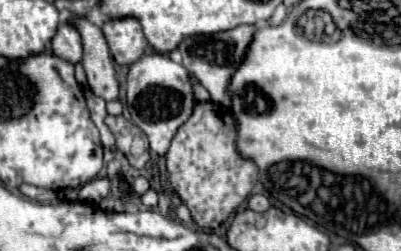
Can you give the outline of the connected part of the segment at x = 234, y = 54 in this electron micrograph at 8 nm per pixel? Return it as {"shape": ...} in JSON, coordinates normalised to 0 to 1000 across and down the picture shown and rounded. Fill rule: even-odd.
{"shape":[[[608,96],[608,104],[579,112],[574,127],[544,127],[544,135],[514,135],[514,143],[474,143],[444,183],[459,263],[474,279],[479,311],[494,319],[524,367],[534,406],[574,422],[569,327],[574,327],[579,295],[594,279],[599,247],[608,239],[608,191],[618,199],[633,120],[638,120],[638,104]]]}

